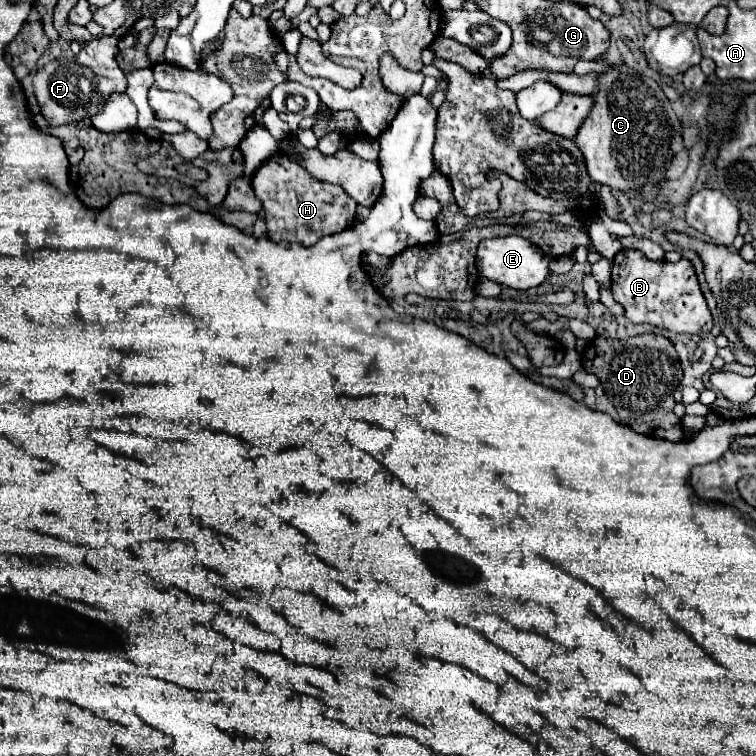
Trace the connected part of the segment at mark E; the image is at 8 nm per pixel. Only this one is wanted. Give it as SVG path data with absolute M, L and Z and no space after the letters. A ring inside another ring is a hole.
M504 236L504 238L488 238L480 242L478 254L476 254L476 266L480 274L492 282L498 282L502 286L514 288L514 290L528 290L540 286L550 270L548 270L548 256L538 248L532 246L528 240L520 236Z

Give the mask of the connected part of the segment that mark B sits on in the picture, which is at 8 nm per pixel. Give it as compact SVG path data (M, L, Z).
M620 250L612 264L612 294L614 300L624 308L624 316L628 320L682 334L712 330L712 314L690 260L682 258L676 264L668 260L654 262L638 250Z

